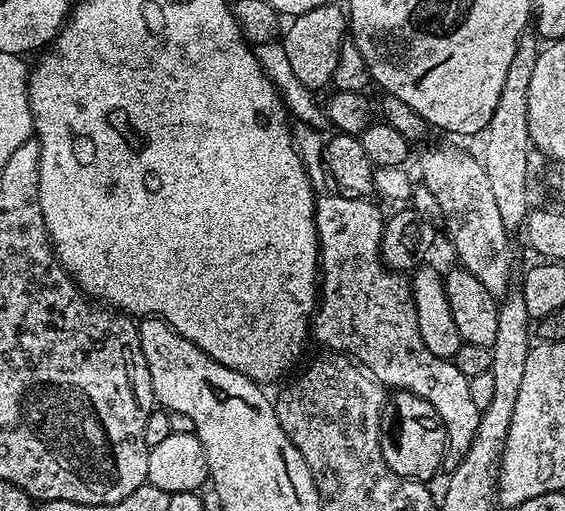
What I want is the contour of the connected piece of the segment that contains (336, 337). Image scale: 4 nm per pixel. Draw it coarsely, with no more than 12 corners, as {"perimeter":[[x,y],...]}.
{"perimeter":[[320,196],[313,337],[425,399],[450,452],[480,417],[433,355],[410,280],[379,255],[385,213]]}

